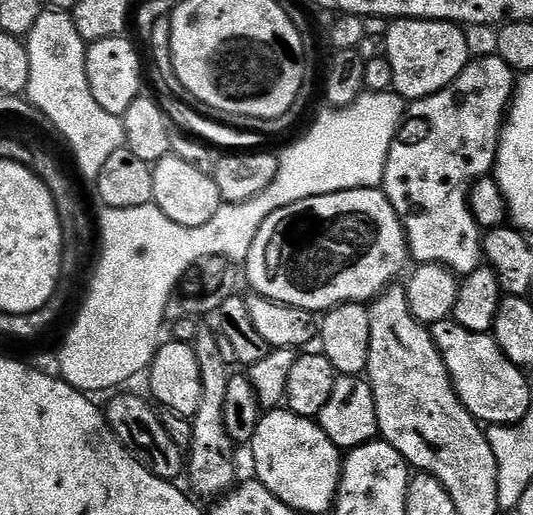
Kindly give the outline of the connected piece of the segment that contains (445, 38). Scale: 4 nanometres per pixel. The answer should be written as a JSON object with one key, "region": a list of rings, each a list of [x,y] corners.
{"region":[[[399,18],[386,30],[384,57],[392,64],[393,93],[404,100],[427,98],[443,90],[472,60],[467,31],[457,22],[431,18]]]}

